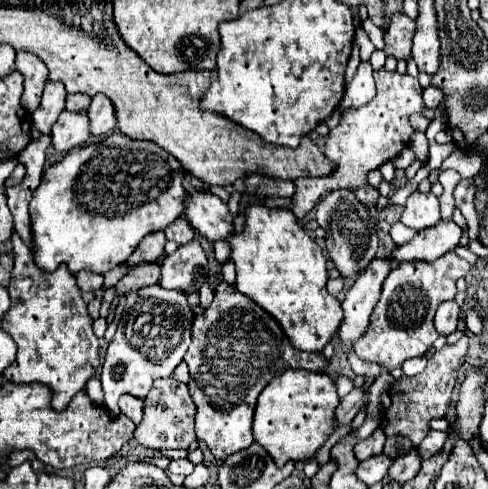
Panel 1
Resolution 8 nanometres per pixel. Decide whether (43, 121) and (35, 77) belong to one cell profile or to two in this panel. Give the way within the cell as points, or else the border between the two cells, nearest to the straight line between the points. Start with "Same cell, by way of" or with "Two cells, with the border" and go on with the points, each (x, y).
Two cells, with the border (30, 115), (39, 107), (39, 104), (41, 103), (42, 93), (47, 81)

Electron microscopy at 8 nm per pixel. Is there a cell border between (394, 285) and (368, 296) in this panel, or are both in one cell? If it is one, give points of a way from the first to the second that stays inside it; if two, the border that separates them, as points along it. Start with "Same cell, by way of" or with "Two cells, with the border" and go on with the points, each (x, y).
Two cells, with the border (353, 346), (369, 327), (372, 311), (381, 297), (382, 285), (396, 263)

